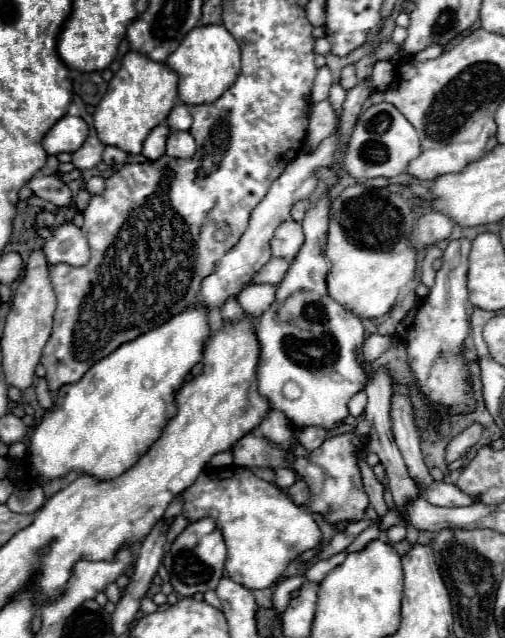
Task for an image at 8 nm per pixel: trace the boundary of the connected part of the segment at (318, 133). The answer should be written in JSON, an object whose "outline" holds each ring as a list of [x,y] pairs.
{"outline":[[[329,100],[319,102],[319,104],[313,108],[313,114],[311,114],[311,118],[309,118],[307,150],[305,150],[305,152],[313,152],[323,138],[327,138],[329,134],[335,132],[337,124],[339,124],[339,116],[337,116],[337,112],[333,110],[331,102],[329,102]]]}

